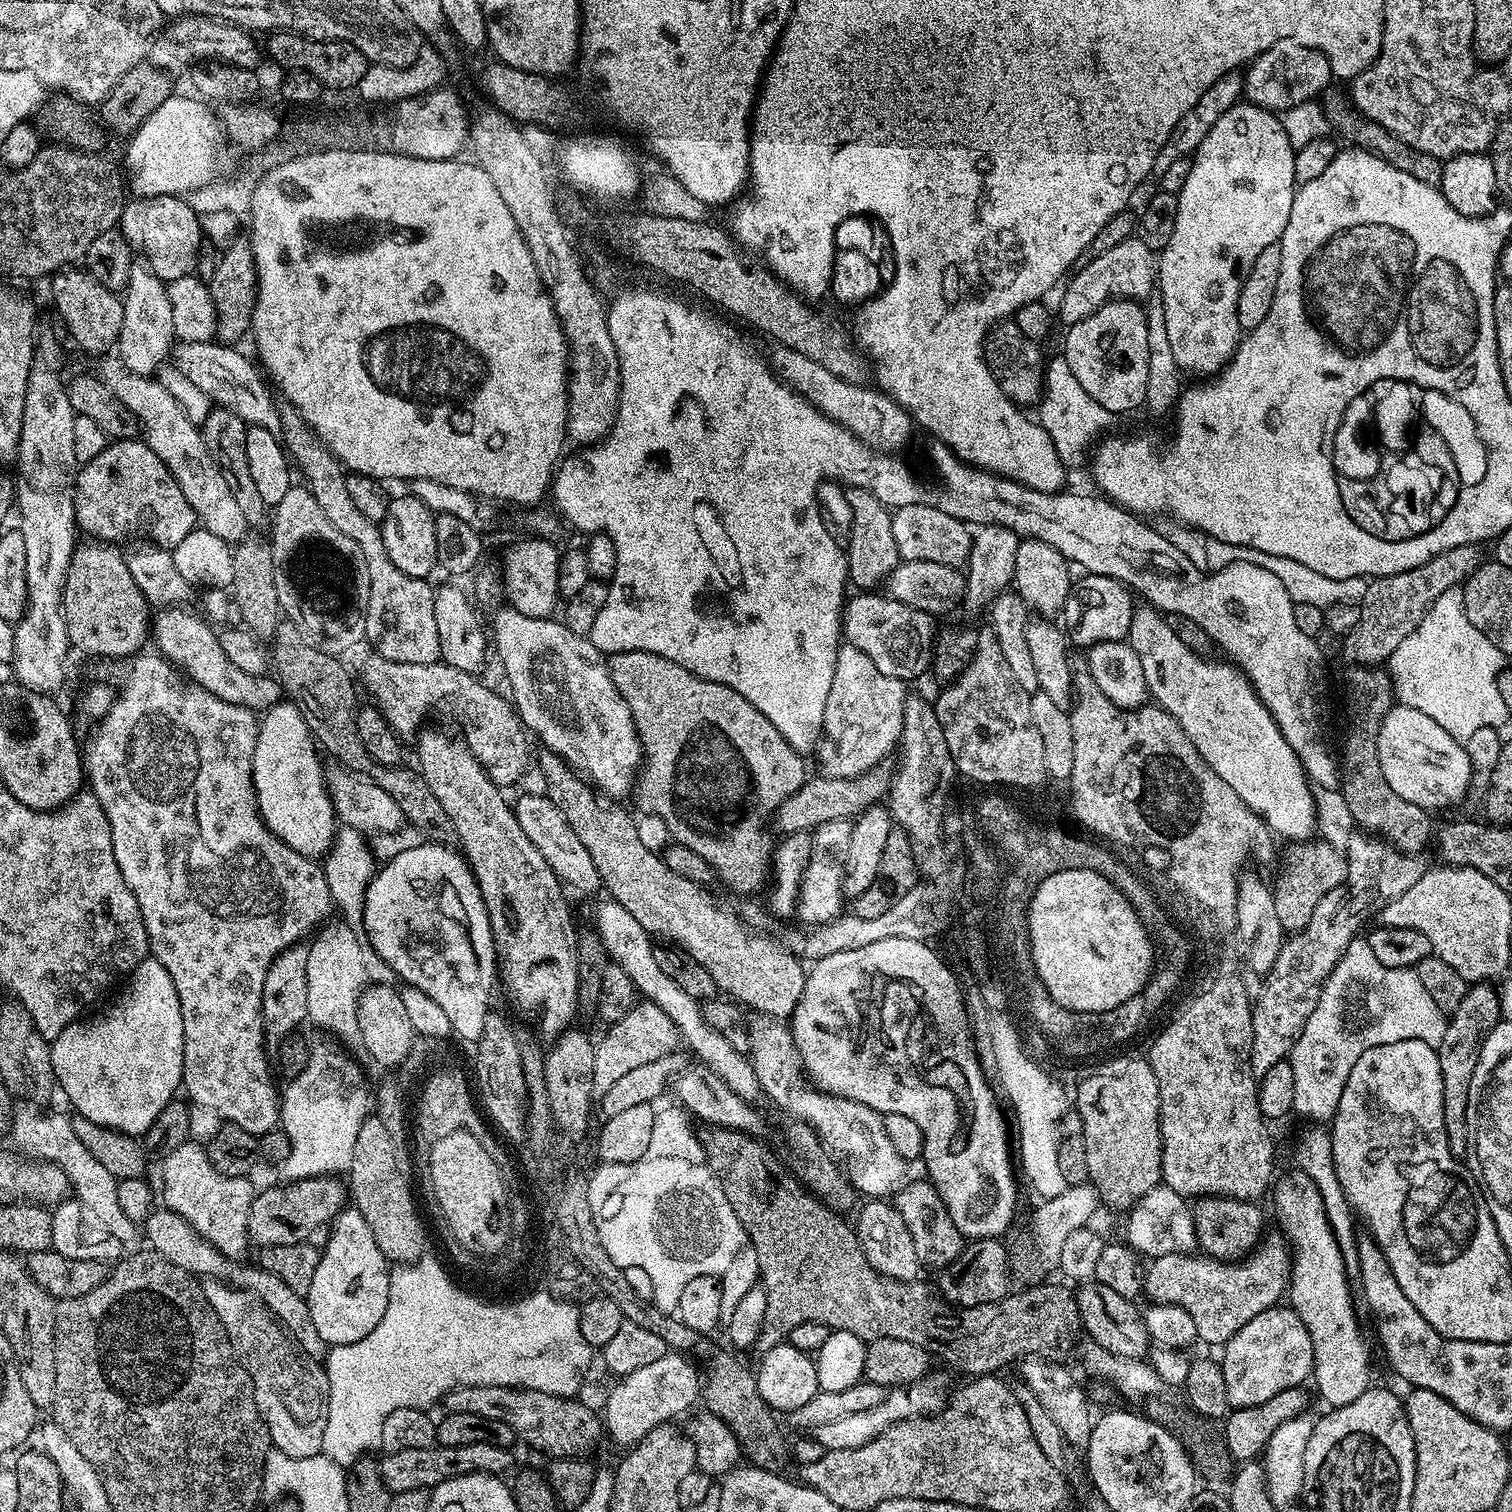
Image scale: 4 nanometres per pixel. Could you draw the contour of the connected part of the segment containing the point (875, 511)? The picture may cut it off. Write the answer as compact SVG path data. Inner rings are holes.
M860 486L849 487L852 489L844 496L845 502L852 507L852 525L848 528L848 544L846 540L848 578L853 585L857 584L857 589L872 590L877 587L875 584L879 580L880 583L887 581L889 574L902 561L898 554L898 546L894 542L892 512L889 505L871 487L870 489L856 487Z

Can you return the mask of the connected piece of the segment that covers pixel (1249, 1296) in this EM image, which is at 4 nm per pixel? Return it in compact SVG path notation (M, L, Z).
M1269 1231L1243 1260L1225 1262L1213 1256L1186 1252L1164 1252L1147 1265L1142 1288L1154 1304L1182 1306L1194 1318L1197 1337L1223 1346L1250 1318L1277 1307L1285 1299L1292 1278L1292 1257L1279 1231Z

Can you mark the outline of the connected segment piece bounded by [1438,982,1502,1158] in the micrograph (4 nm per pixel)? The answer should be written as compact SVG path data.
M1476 982L1471 985L1466 994L1466 998L1462 998L1462 1002L1458 1002L1458 1010L1454 1010L1447 1017L1448 1025L1446 1026L1446 1034L1442 1034L1442 1042L1438 1049L1440 1053L1440 1065L1442 1066L1442 1118L1444 1119L1444 1126L1446 1128L1446 1138L1448 1139L1448 1145L1452 1151L1452 1155L1457 1158L1467 1157L1468 1154L1468 1127L1466 1126L1466 1106L1468 1105L1468 1099L1470 1098L1470 1078L1474 1078L1474 1066L1478 1066L1478 1058L1480 1057L1480 1048L1484 1044L1484 1039L1490 1034L1490 1030L1494 1030L1494 1026L1499 1024L1502 1017L1500 1014L1500 994L1495 987L1488 982Z

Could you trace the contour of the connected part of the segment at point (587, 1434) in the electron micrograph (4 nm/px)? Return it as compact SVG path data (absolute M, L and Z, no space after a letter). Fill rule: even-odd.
M461 1385L444 1396L442 1406L449 1413L474 1414L484 1420L506 1424L514 1430L517 1439L553 1459L569 1459L603 1437L603 1421L579 1399L546 1394L532 1388L508 1388L498 1386Z

